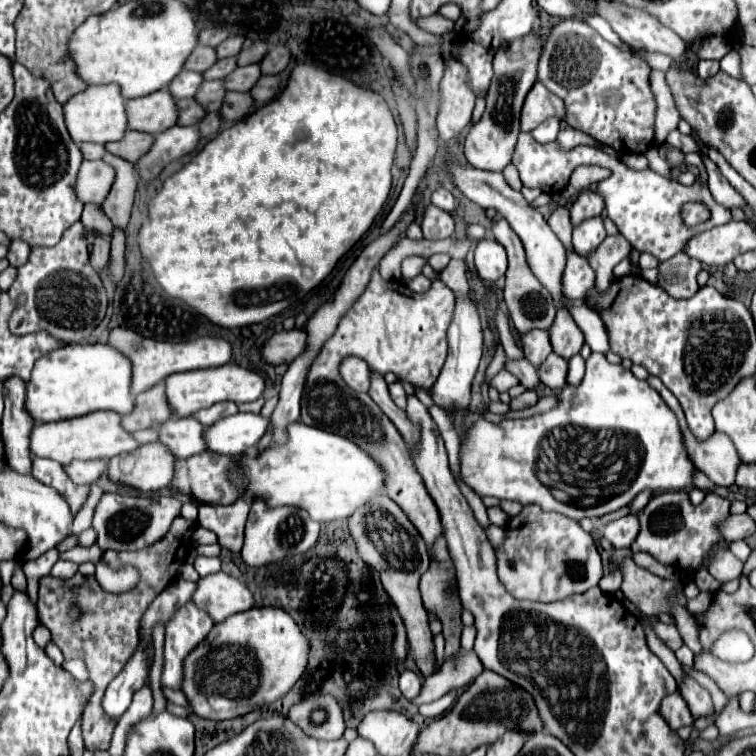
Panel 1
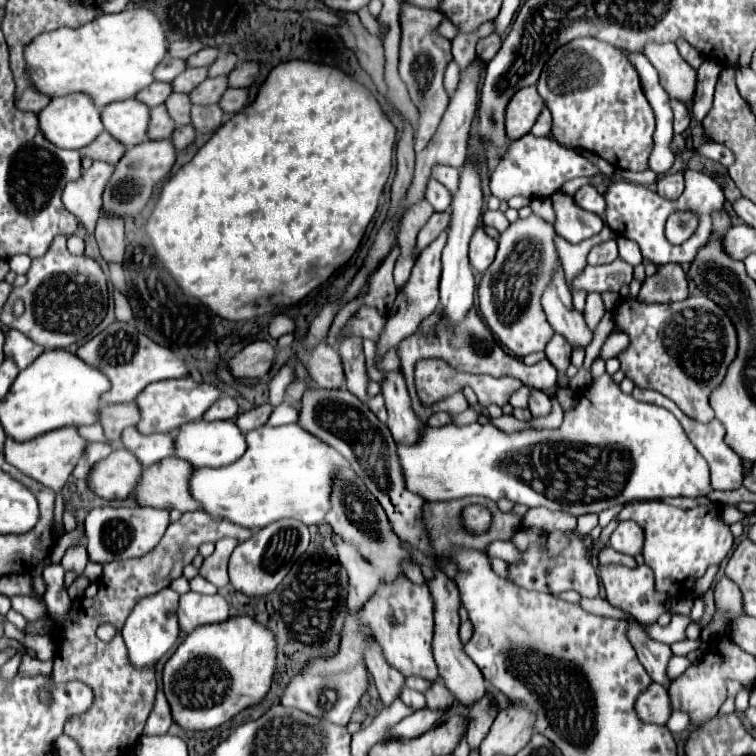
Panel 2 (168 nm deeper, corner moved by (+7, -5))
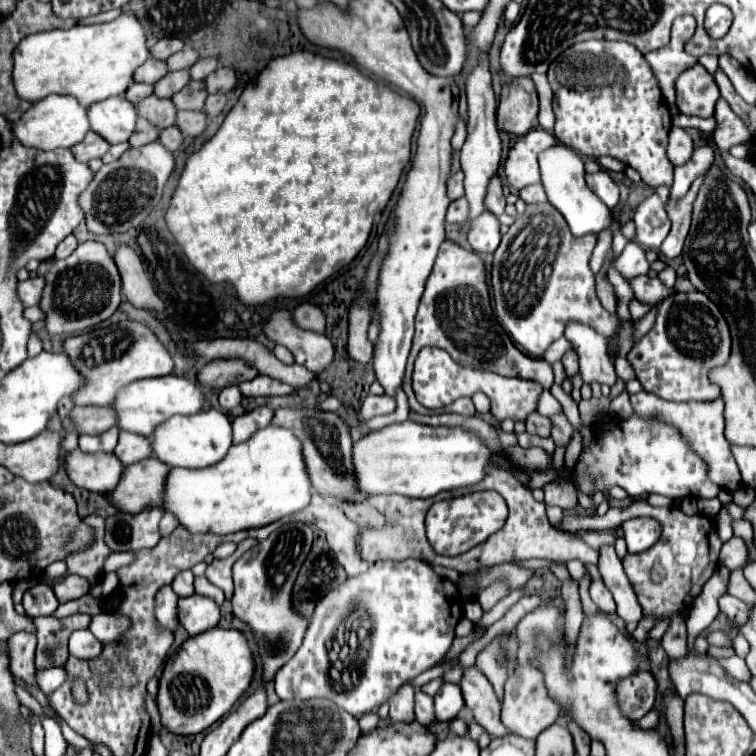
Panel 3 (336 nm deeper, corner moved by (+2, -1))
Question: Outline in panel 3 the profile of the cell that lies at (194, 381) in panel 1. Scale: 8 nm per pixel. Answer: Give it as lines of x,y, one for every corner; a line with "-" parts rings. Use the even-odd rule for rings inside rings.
175,374
149,378
149,380
137,380
129,384
129,388
123,388
117,394
117,404
113,404
113,408
117,410
119,426
141,436
153,436
155,428
167,418
175,414
195,414
195,412
201,412
203,406
205,406
203,390
193,380
185,376
175,376

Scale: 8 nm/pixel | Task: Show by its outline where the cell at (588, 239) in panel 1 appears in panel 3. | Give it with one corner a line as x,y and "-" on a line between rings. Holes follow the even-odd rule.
557,144
557,148
549,148
549,152
541,152
541,178
543,178
543,188
549,196
549,202
561,212
565,218
569,230
573,236
587,236
587,234
599,234
603,230
617,230
619,224
613,220
611,210
597,200
593,192
589,192
585,184
585,170
583,170
583,160
579,154
563,144

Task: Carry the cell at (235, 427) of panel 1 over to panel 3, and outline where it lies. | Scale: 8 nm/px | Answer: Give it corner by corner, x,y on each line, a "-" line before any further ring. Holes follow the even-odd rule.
203,410
191,416
173,416
165,424
157,426
153,434
155,456
169,466
205,468
221,462
233,446
233,428
227,414
221,410

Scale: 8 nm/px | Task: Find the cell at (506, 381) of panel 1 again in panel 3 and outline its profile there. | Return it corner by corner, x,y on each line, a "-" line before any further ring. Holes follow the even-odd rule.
423,348
415,360
415,370
413,370
413,390
425,408
443,408
455,402
461,396
471,396
475,392
483,392
491,400
491,414
495,420
503,418
513,418
513,420
525,420
529,412
535,410
537,398
541,394
541,384
533,384
533,380
517,380
517,378
503,378
497,376
489,370
475,370
457,364
445,350
441,348

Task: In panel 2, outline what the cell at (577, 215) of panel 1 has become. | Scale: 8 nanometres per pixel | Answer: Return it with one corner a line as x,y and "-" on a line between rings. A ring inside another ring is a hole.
586,184
582,186
576,194
574,194
574,200
580,208
588,210
588,212
596,212
596,214
604,214
604,196
592,186
592,184

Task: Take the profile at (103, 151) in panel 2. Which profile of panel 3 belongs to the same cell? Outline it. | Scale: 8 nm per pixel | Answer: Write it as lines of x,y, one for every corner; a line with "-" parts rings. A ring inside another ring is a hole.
89,132
85,136
85,140
77,146
73,146
73,154
77,156
77,160
81,162
89,162
91,158
103,158
103,154
111,148
109,142
105,142
97,132

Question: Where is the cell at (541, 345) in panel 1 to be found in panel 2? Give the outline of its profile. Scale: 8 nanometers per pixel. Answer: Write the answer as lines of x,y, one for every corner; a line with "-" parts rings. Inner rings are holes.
536,214
516,220
500,234
496,258
480,280
480,312
490,330
514,356
542,352
554,336
540,304
544,288
548,288
548,280
552,280
552,272
558,264
554,236
554,226

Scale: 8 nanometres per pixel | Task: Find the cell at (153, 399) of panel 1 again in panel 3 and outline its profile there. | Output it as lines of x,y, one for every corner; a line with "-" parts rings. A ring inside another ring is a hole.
75,406
71,418
81,434
103,434
117,426
117,414
111,406

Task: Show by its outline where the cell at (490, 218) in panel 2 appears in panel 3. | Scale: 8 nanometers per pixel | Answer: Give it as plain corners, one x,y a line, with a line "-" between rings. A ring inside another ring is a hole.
497,176
489,184
489,196
485,198
485,208
489,212
493,212
495,216
501,216
505,212
505,196
503,196
501,182
499,182

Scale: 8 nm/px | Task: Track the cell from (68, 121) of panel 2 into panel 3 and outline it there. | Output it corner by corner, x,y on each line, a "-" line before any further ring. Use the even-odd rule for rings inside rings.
51,94
29,108
25,116
15,126
15,136
21,140
21,144
31,146
31,148
41,148
41,150
55,150
55,148
71,148
79,144
85,134
91,130
89,126
89,116
87,110
73,98
73,96
61,96
61,94

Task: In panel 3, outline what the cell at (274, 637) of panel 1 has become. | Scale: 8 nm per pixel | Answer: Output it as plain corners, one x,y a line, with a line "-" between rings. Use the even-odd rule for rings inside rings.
215,626
197,636
191,636
189,640
185,640
181,644
181,648
175,652
175,656
167,660
161,680
159,680
157,706
159,706
163,726
173,734
199,734
199,732
207,730
209,726
219,722
225,714
229,714
233,704
251,686
253,676
255,676
253,654
251,654
251,648
249,648
245,636
239,630

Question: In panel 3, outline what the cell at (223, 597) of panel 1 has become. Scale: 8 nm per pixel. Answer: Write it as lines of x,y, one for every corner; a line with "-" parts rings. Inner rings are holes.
193,594
187,598
179,598
177,614
181,626
189,632
189,636
193,636
217,626
221,618
221,608
215,600
201,594

